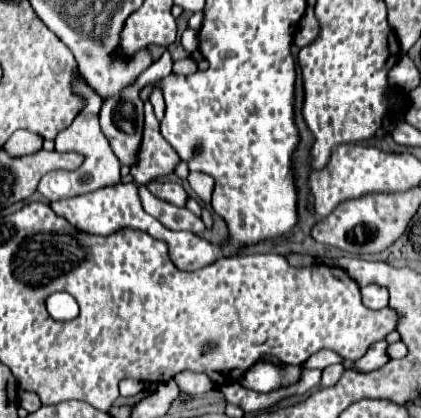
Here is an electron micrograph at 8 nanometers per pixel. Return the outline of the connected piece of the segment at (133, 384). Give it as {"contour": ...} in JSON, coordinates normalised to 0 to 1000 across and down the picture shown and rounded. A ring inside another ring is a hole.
{"contour":[[[295,907],[290,916],[285,916],[285,945],[290,950],[318,950],[318,945],[328,945],[333,935],[337,935],[337,916],[328,916],[328,911],[318,911],[318,907]]]}

